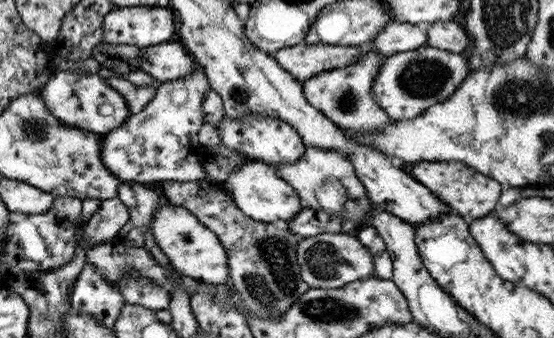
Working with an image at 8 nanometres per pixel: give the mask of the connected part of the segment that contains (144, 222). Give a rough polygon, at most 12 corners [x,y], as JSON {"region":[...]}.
{"region":[[124,182],[116,197],[128,221],[116,240],[145,249],[162,268],[169,262],[150,233],[160,191]]}

